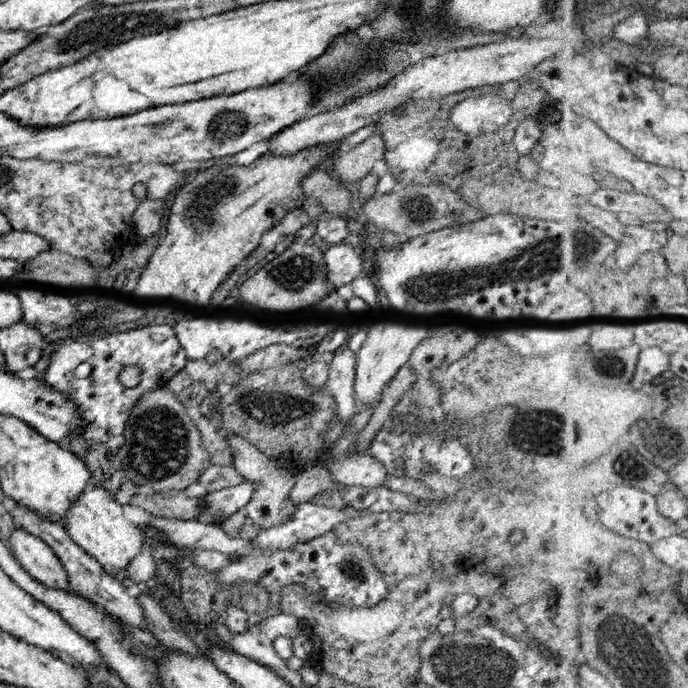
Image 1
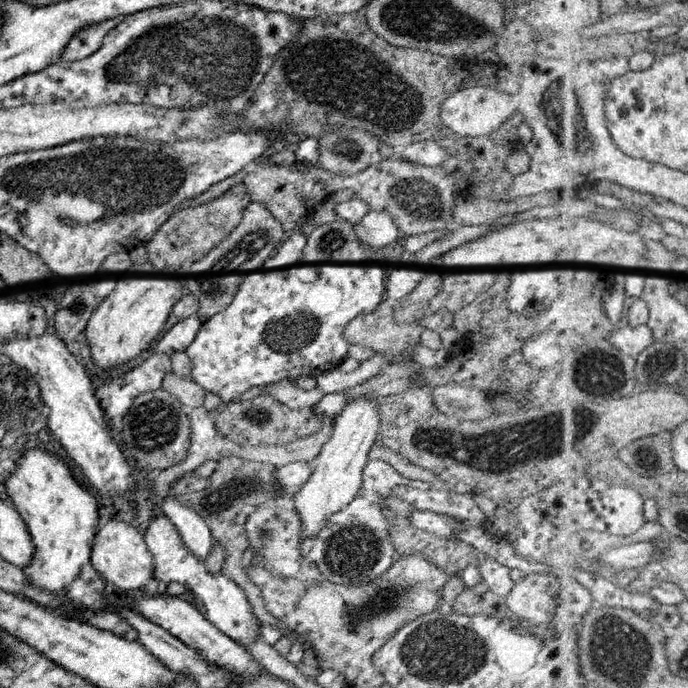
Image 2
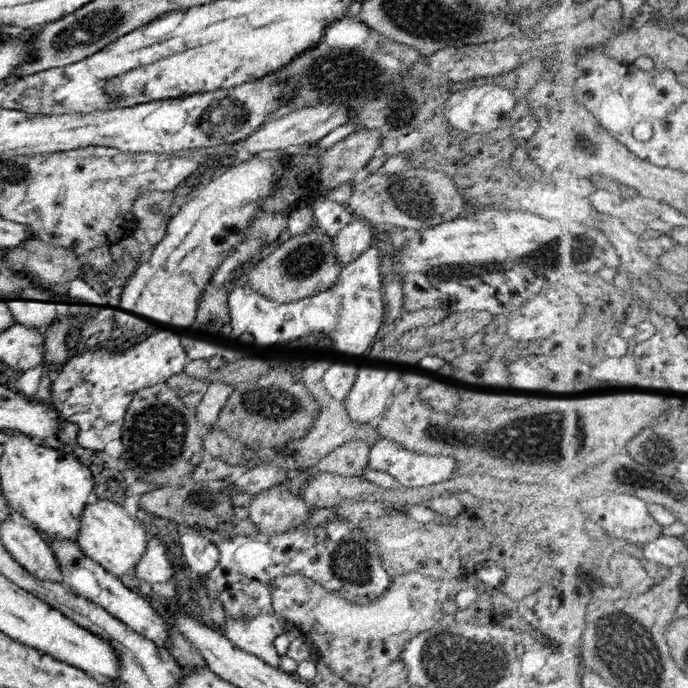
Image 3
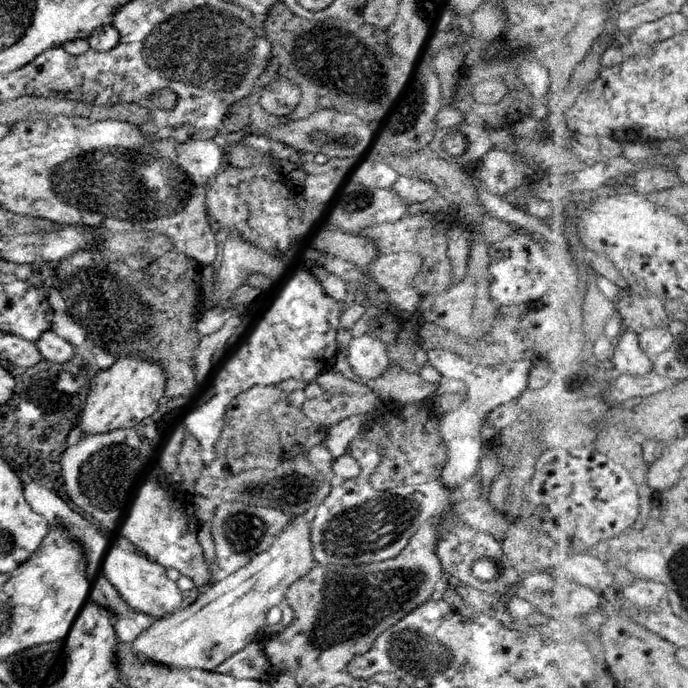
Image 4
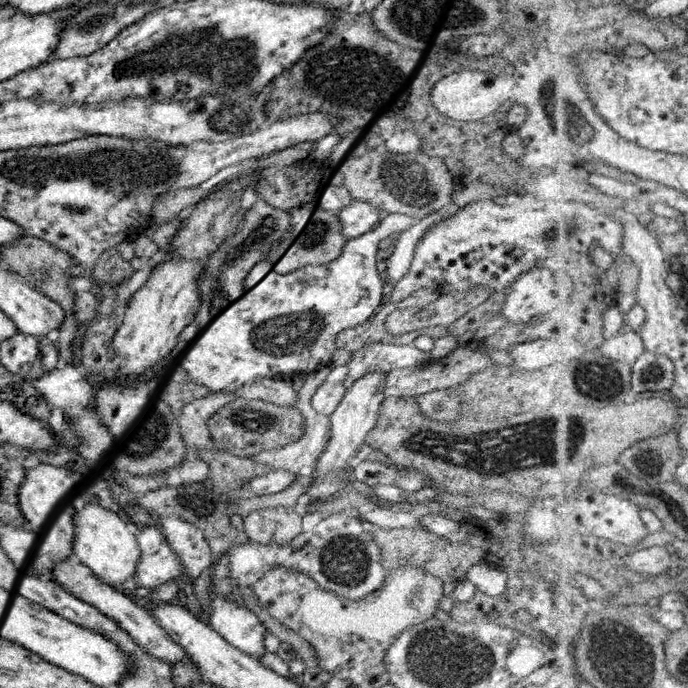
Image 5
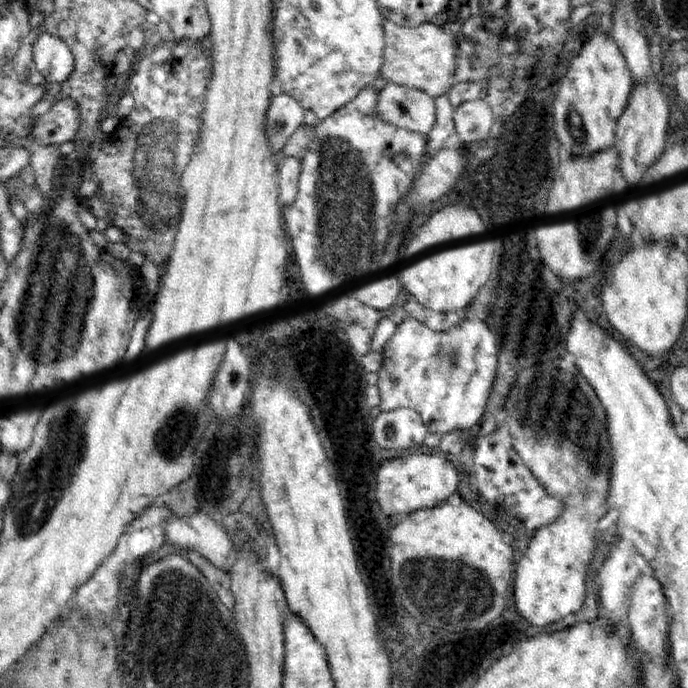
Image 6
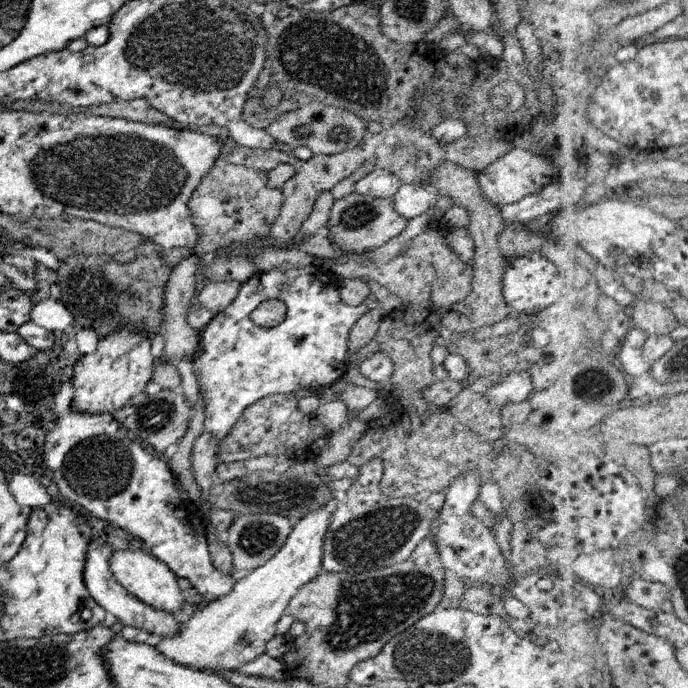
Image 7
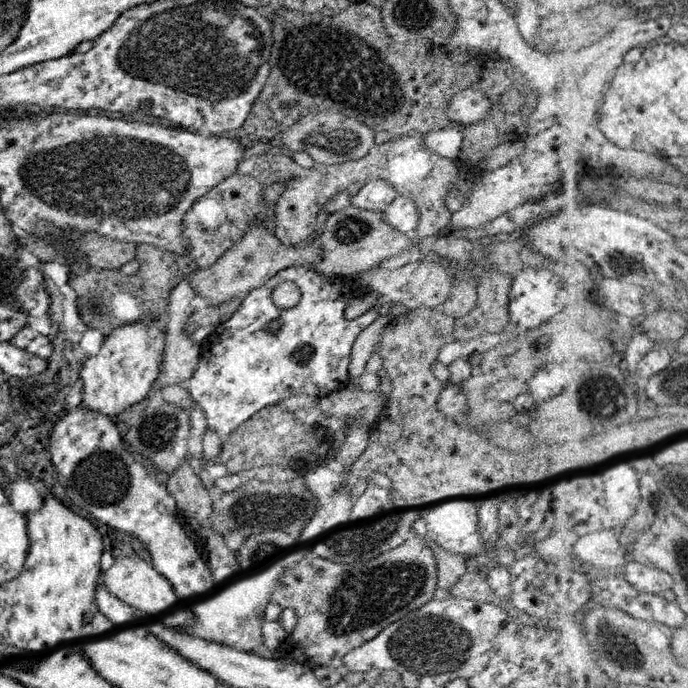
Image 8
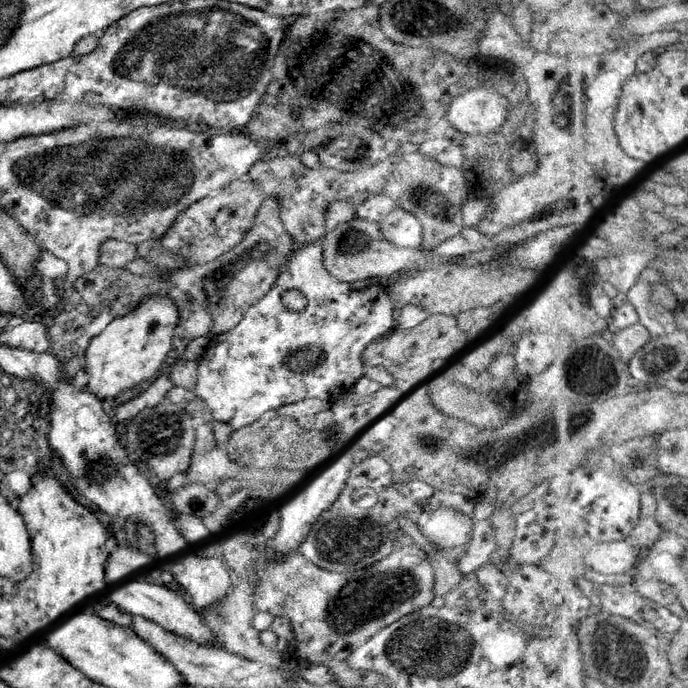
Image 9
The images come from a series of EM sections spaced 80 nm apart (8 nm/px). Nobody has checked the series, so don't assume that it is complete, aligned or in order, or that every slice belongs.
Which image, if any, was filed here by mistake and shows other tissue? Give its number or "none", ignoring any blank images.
6

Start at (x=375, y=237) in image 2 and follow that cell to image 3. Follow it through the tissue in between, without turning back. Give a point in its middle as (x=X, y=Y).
(x=352, y=242)

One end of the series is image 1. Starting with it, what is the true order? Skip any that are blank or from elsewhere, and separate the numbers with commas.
1, 3, 5, 2, 9, 8, 7, 4

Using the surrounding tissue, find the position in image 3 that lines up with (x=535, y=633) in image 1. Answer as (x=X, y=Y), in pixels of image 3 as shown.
(x=536, y=633)

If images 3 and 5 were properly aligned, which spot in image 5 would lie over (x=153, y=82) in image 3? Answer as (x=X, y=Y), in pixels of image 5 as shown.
(x=162, y=78)

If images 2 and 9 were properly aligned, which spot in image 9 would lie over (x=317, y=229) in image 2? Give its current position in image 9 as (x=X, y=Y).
(x=329, y=234)

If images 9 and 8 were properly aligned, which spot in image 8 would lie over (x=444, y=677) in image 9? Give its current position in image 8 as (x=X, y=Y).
(x=447, y=675)

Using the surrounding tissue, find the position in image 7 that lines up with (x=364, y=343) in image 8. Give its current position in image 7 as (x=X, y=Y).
(x=361, y=333)

